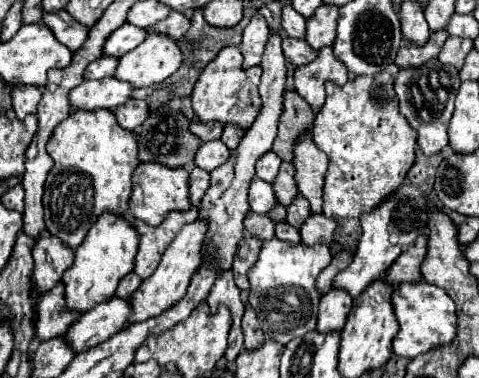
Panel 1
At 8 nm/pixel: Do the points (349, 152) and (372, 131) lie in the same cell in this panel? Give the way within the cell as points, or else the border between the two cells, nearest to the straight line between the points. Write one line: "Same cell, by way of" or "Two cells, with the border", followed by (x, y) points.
Same cell, by way of (358, 145)

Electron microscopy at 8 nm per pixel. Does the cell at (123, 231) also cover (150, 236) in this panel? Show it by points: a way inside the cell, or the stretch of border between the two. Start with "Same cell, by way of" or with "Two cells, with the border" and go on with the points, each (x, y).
Two cells, with the border (130, 219), (130, 222), (135, 226), (135, 229), (140, 233), (140, 243), (135, 257), (133, 272)

